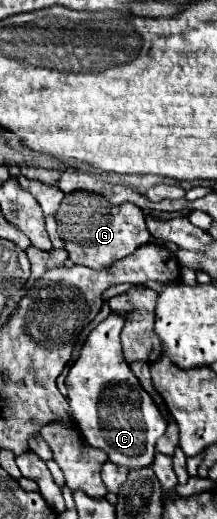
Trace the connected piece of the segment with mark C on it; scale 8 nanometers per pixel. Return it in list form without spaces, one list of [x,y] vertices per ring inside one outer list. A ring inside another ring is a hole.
[[[110,313],[96,329],[90,331],[78,359],[66,375],[66,387],[74,421],[78,423],[84,439],[92,447],[106,451],[112,463],[138,469],[154,461],[154,445],[156,439],[166,431],[166,419],[158,411],[152,397],[142,389],[122,355],[122,327],[122,315]]]

